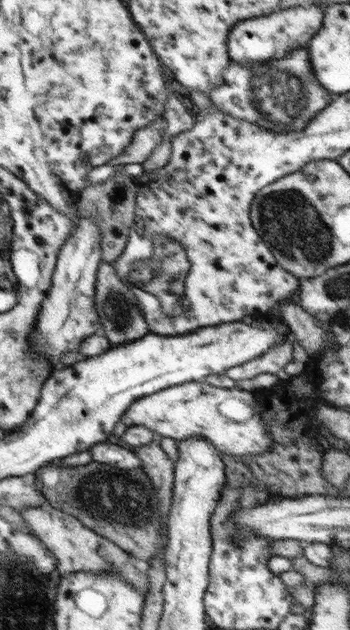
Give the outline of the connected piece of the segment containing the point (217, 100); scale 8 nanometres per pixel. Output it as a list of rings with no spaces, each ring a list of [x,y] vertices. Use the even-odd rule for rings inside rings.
[[[307,47],[296,48],[288,56],[276,60],[269,59],[266,63],[244,63],[242,66],[242,63],[236,63],[232,60],[230,66],[222,74],[222,84],[208,93],[208,97],[211,99],[211,103],[216,105],[222,113],[232,115],[236,119],[244,119],[244,121],[254,123],[264,129],[276,131],[301,130],[316,113],[320,113],[334,98],[332,93],[329,93],[316,82],[310,61]]]

